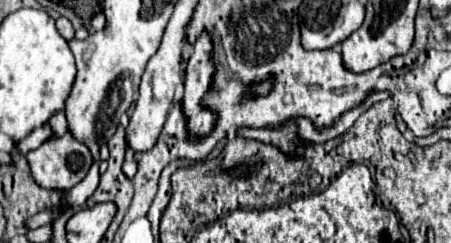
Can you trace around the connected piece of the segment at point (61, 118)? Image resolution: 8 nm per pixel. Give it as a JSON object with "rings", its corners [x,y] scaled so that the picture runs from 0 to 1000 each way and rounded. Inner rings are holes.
{"rings":[[[142,461],[120,469],[120,477],[106,494],[106,510],[111,510],[111,527],[115,527],[115,560],[111,560],[111,568],[133,568],[133,560],[142,560],[142,551],[151,543],[151,510],[146,510]]]}

